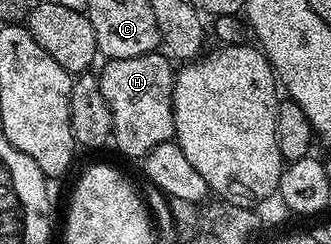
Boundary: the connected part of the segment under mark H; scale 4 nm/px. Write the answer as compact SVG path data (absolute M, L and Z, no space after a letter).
M160 51L148 52L145 56L135 58L119 58L118 60L105 60L105 69L99 72L103 98L107 98L107 106L111 110L113 123L112 147L117 147L125 156L144 158L148 152L155 150L163 142L173 140L173 81L175 68L168 55Z

